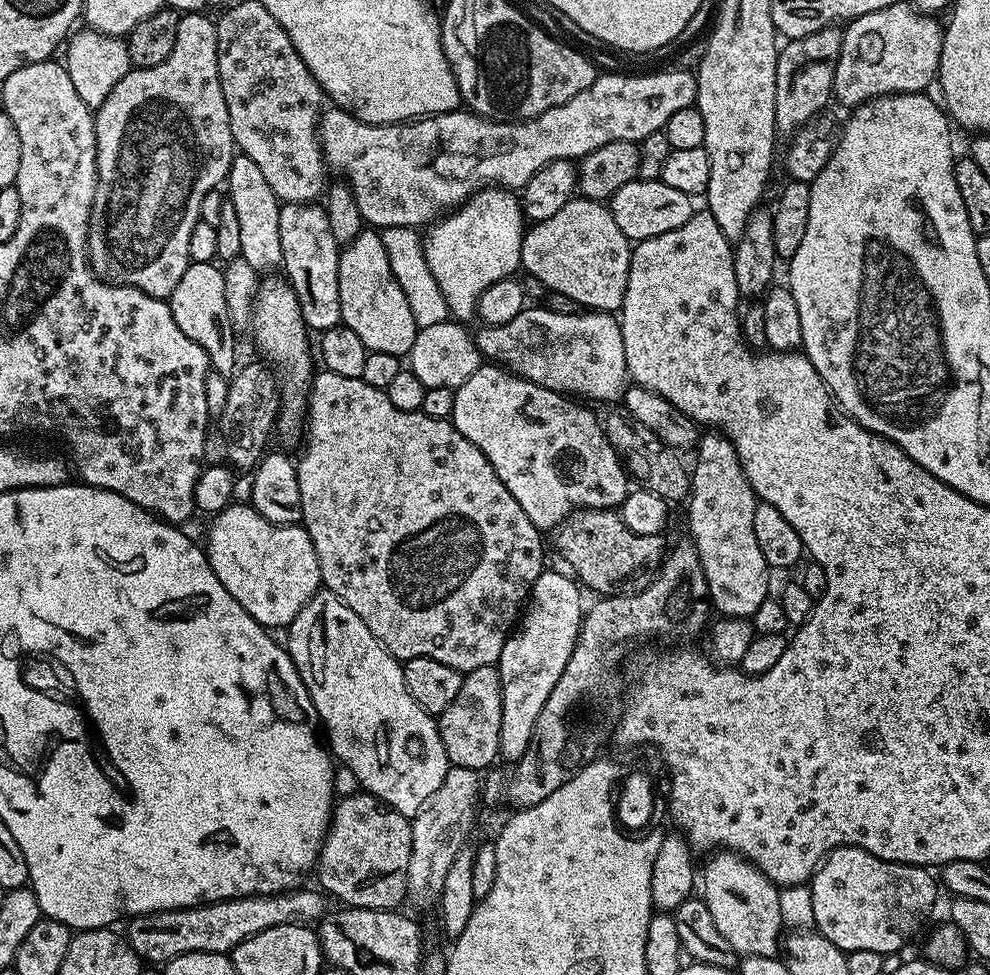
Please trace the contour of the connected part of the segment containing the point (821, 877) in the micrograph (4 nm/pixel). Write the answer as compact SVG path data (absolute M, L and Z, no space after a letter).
M836 848L824 857L810 881L810 899L814 902L814 928L844 953L874 950L881 954L896 952L920 927L936 904L938 880L927 867L899 864L878 858L861 848Z

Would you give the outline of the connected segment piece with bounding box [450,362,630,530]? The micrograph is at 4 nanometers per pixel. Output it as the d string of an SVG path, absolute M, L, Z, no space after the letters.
M484 362L481 363L478 370L474 370L474 374L470 374L470 378L466 378L466 382L462 382L460 388L455 389L454 410L450 419L462 435L470 438L470 442L474 442L474 446L478 446L482 450L482 454L486 454L490 466L494 466L494 474L498 474L498 478L502 478L502 486L506 486L506 490L510 490L510 494L514 494L514 502L518 502L518 506L522 506L522 510L526 510L526 518L530 518L530 522L534 522L534 526L538 529L551 530L572 512L582 508L619 509L621 502L627 498L630 491L630 477L624 471L624 466L621 464L614 446L610 446L610 442L606 438L601 417L595 416L590 409L583 408L583 406L588 407L569 398L565 393L543 388L541 384L525 380L524 377L517 376L515 372L507 368L501 368L491 362Z

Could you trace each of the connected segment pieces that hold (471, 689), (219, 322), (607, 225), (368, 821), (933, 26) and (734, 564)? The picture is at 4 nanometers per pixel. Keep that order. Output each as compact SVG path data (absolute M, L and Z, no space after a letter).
M495 664L478 666L478 670L463 673L464 681L458 694L444 713L438 717L442 746L453 768L485 770L500 756L502 730L502 682L500 669Z
M189 263L186 274L174 286L170 303L172 317L178 322L178 330L186 334L198 346L202 346L208 355L209 365L216 366L224 358L224 342L234 338L230 318L226 310L226 282L223 271L215 263L194 264Z
M574 198L566 202L566 206L557 210L551 218L537 220L525 231L524 241L520 243L520 266L538 283L545 284L548 292L574 298L574 302L578 302L581 309L616 314L626 298L632 250L633 245L626 238L626 234L618 230L618 225L614 223L614 214L610 214L607 203Z
M363 790L350 796L341 796L335 801L332 818L328 822L328 833L320 847L320 855L316 858L314 877L321 889L329 897L337 896L341 905L349 908L378 908L396 910L405 903L406 874L410 866L410 850L412 849L412 826L409 817L398 814L376 796Z
M893 2L882 10L847 21L842 50L834 70L835 99L847 106L864 104L875 96L924 92L933 87L940 70L944 28L935 15L919 12L911 3Z
M719 431L705 433L695 445L696 465L690 468L687 535L702 562L711 607L715 611L717 608L720 616L751 618L770 596L770 569L754 538L754 510L758 501L750 482L746 482L732 443Z

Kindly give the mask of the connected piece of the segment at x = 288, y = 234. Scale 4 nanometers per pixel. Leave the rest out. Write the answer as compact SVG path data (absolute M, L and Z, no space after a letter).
M316 202L284 204L278 214L276 236L282 238L282 272L298 298L306 326L319 334L341 323L338 262L342 245L330 231L330 218L326 218L326 210Z

